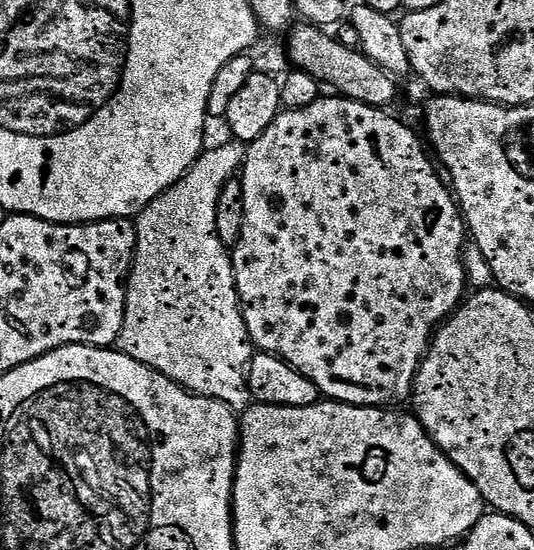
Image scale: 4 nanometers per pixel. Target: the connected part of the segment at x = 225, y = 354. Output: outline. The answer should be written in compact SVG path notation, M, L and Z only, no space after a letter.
M228 142L221 144L218 148L210 147L202 151L197 157L189 173L179 181L175 186L168 188L159 198L155 198L150 204L138 212L135 217L137 225L137 253L133 255L133 270L129 274L129 282L125 289L125 317L121 332L117 335L116 347L123 354L143 362L147 367L153 368L159 374L171 378L180 388L186 392L194 392L196 396L210 396L212 400L223 402L235 414L244 414L251 406L251 397L249 395L249 386L247 383L247 373L249 362L255 355L255 345L249 339L249 331L243 322L241 313L241 303L237 300L237 283L233 277L233 261L231 259L230 249L222 242L217 234L217 225L219 215L217 216L217 203L221 200L221 191L229 184L229 179L236 177L242 171L242 164L245 161L246 145L240 142Z

